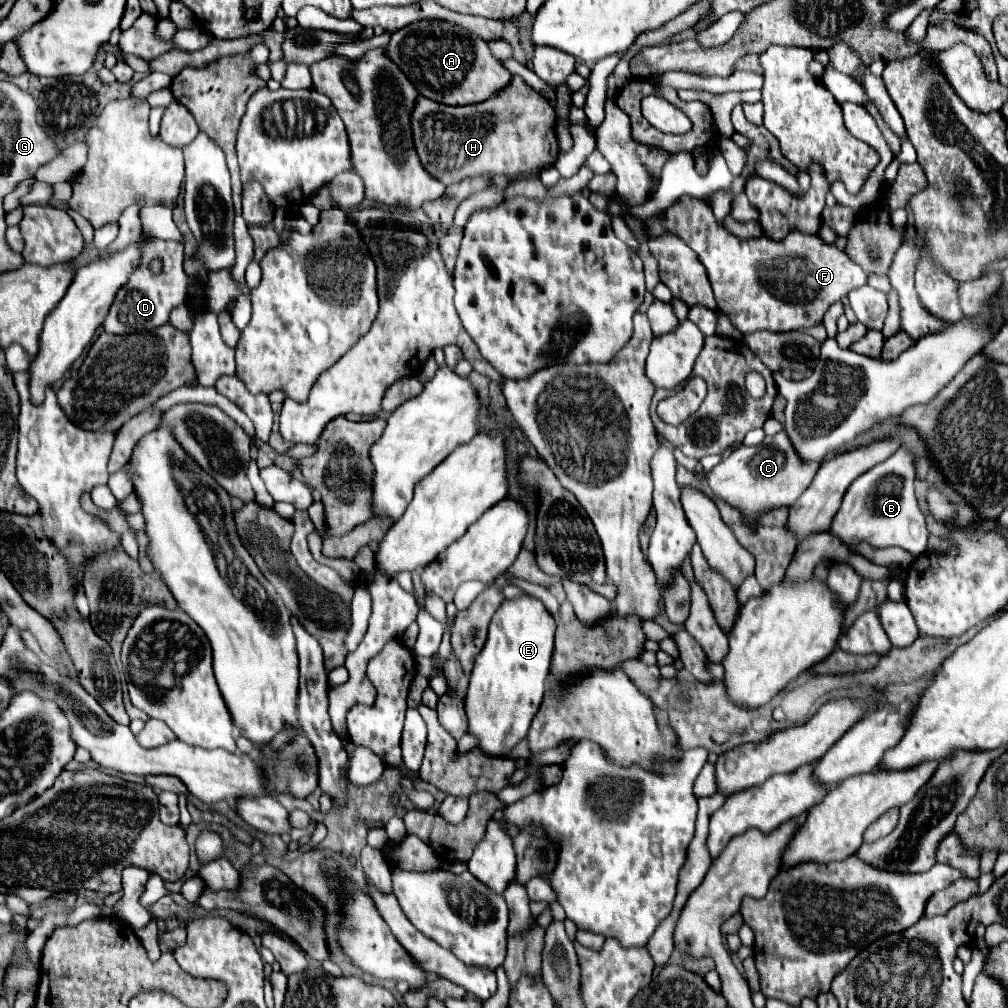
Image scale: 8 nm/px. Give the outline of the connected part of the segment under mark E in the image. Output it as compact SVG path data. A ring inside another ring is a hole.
M537 598L505 600L493 614L487 642L475 658L465 696L467 734L477 738L477 748L487 756L503 758L527 736L551 670L553 636L555 620Z

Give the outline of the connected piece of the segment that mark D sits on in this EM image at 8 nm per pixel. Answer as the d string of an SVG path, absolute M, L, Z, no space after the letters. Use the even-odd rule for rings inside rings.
M147 238L141 244L141 264L131 272L129 282L119 288L109 314L105 316L103 328L107 334L133 334L153 330L169 320L169 312L173 306L183 304L187 298L187 274L183 272L183 244L175 240ZM153 258L163 260L163 272L153 276L149 272L149 262Z

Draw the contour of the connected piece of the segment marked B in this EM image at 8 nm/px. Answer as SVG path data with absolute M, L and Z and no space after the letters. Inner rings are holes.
M899 448L893 456L873 466L869 472L861 474L847 488L829 532L849 548L867 542L871 548L901 546L914 556L923 554L927 550L929 532L925 524L925 514L921 512L913 492L913 480L913 456L907 450Z

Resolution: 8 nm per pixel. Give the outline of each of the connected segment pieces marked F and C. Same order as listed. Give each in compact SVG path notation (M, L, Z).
M681 196L671 208L665 210L663 218L657 218L657 216L647 218L647 232L651 236L659 236L661 226L665 228L665 232L673 232L675 236L685 240L685 244L697 252L701 264L709 272L709 280L717 300L717 312L725 312L743 334L751 334L757 330L787 332L787 330L799 330L799 328L813 328L821 324L823 314L831 304L839 302L853 288L863 286L867 280L867 274L861 266L857 266L835 244L825 244L819 236L793 234L783 242L775 242L767 236L753 238L753 240L739 240L737 236L727 232L721 224L717 224L717 220L713 220L713 212L707 202L693 196Z
M779 432L775 436L765 436L765 440L757 446L739 446L737 450L733 450L729 458L721 460L711 472L705 474L705 484L719 500L737 508L747 524L753 528L761 512L771 512L783 506L789 508L791 504L795 504L805 488L811 484L817 468L819 464L801 468L801 460L797 460L789 438L785 436L785 432Z

